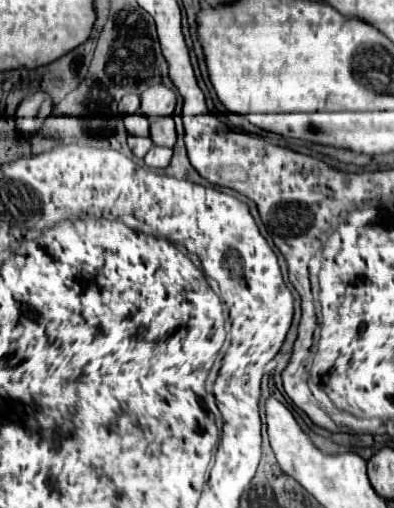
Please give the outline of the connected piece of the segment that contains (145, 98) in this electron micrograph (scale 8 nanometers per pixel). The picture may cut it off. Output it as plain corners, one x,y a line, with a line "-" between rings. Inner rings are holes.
153,85
141,95
141,111
149,117
155,119
159,115
171,115
175,111
177,95
173,89
165,85

